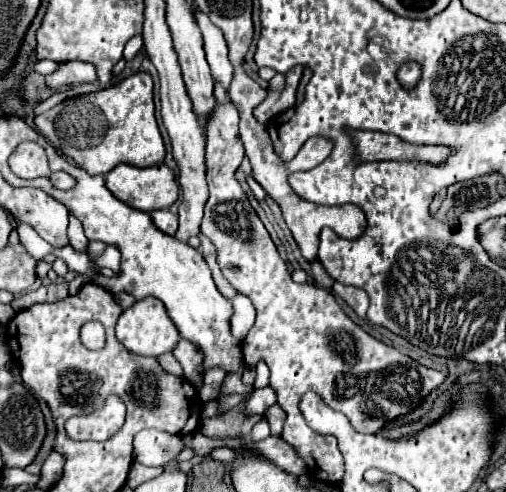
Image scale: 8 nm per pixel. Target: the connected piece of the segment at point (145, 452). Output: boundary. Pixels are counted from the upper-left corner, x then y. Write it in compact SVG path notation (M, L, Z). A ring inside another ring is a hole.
M141 430L133 440L135 460L145 466L163 466L183 450L181 436L159 430Z

